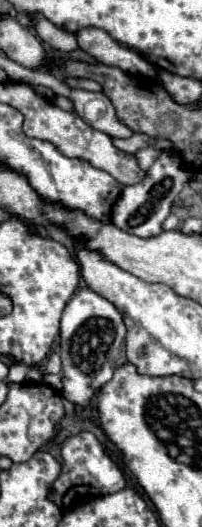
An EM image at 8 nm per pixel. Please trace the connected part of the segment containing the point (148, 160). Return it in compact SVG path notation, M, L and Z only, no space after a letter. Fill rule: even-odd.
M144 147L142 151L136 151L134 155L136 155L136 159L138 159L138 165L140 165L142 169L148 169L148 167L154 163L154 159L158 159L160 149L154 149L154 147Z

